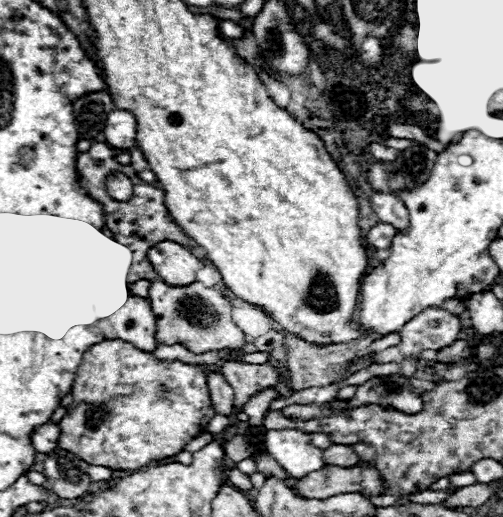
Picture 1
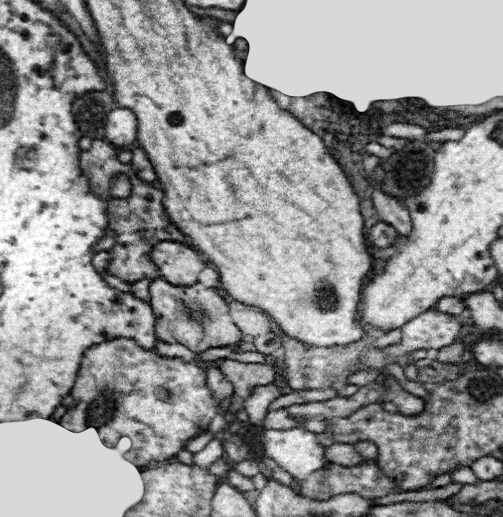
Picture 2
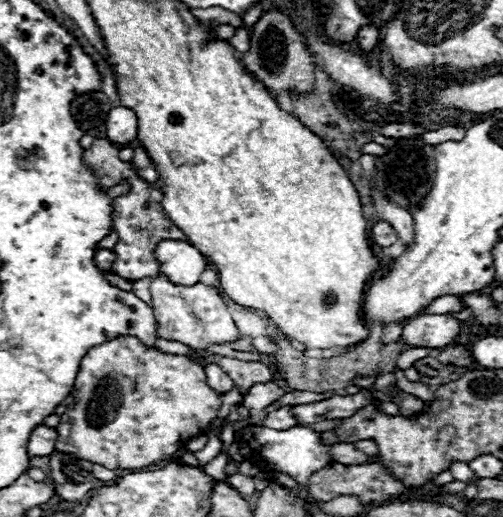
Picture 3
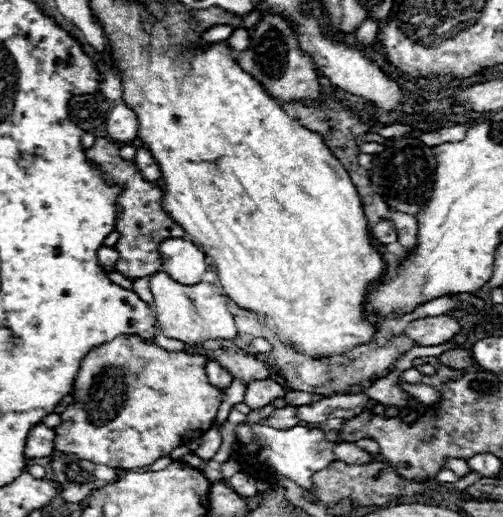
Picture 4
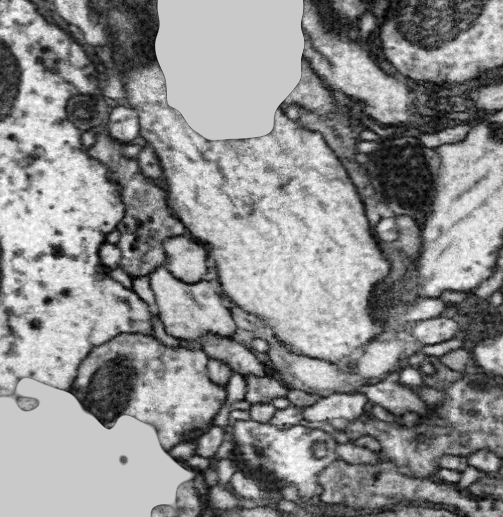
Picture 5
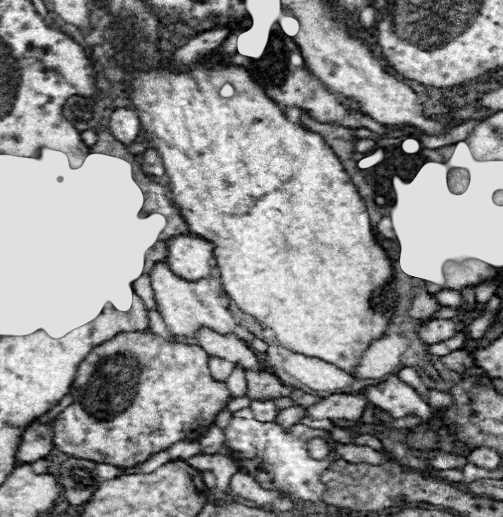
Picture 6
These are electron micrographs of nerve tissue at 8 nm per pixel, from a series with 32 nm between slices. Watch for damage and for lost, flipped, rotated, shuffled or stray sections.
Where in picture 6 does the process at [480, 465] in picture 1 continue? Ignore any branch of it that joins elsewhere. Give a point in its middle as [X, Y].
[484, 457]

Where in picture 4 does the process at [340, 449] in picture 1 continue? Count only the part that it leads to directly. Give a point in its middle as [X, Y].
[350, 453]

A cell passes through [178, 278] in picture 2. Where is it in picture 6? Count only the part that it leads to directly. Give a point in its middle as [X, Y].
[191, 257]

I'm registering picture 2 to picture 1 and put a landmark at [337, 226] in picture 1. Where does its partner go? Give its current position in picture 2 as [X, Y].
[337, 226]

